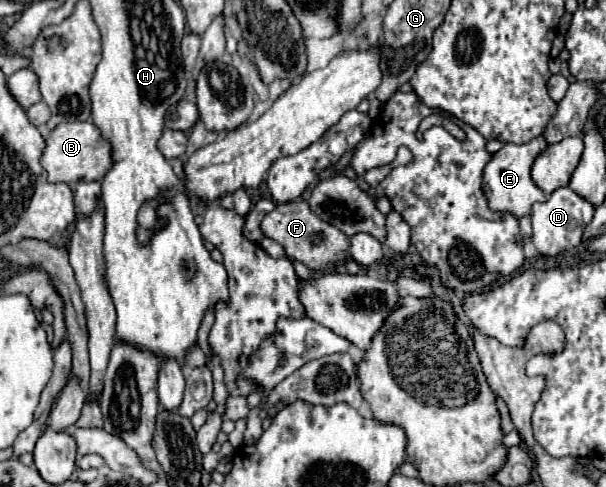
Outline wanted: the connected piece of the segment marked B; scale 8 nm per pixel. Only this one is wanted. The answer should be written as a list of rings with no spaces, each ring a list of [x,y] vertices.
[[[73,121],[61,123],[47,137],[47,147],[41,157],[43,169],[49,173],[49,183],[67,183],[77,181],[99,181],[105,177],[109,167],[113,167],[109,141],[101,135],[99,127],[91,121]]]

